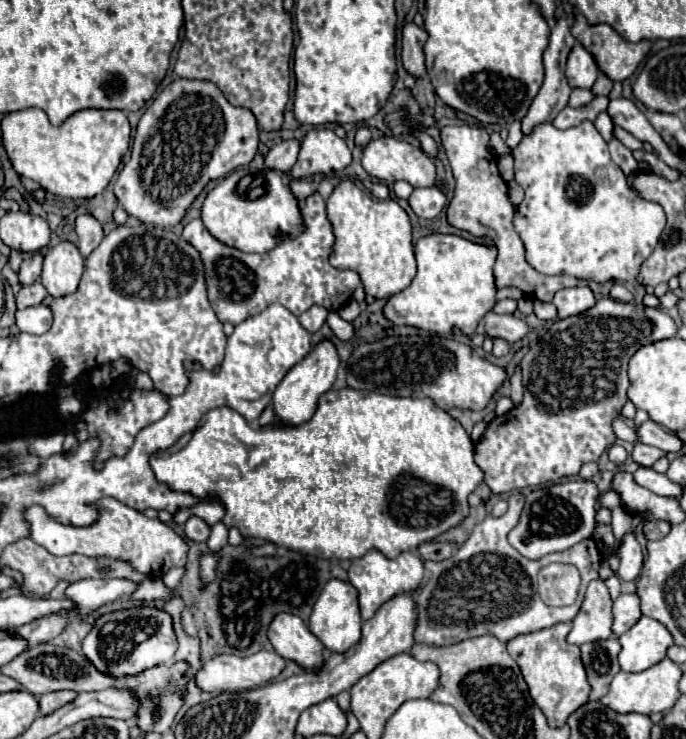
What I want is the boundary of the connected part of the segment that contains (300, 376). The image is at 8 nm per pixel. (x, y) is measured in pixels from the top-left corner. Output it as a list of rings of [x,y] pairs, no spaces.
[[[323,340],[319,346],[315,346],[307,358],[303,358],[299,364],[295,364],[287,376],[279,382],[275,394],[273,394],[273,410],[275,410],[275,422],[283,426],[299,426],[311,420],[313,412],[317,410],[319,398],[331,390],[335,376],[339,368],[339,356],[335,346],[329,340]]]

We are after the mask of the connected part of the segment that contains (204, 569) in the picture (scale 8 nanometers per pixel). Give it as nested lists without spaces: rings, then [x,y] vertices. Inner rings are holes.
[[[201,556],[201,576],[203,576],[203,582],[211,582],[213,576],[215,576],[215,562],[217,558],[215,556]]]

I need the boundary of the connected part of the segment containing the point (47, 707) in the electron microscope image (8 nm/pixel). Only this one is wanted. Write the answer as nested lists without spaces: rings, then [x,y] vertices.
[[[59,690],[59,692],[43,694],[39,698],[39,710],[41,710],[41,714],[53,714],[61,706],[73,702],[75,698],[77,698],[77,692],[73,692],[73,690]]]

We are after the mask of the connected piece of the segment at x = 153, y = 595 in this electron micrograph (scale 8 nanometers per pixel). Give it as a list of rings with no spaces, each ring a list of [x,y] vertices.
[[[149,576],[147,580],[141,582],[141,586],[137,588],[137,592],[133,592],[133,598],[137,600],[157,600],[157,598],[169,598],[173,594],[173,590],[165,588],[161,578],[153,580],[153,576]]]

